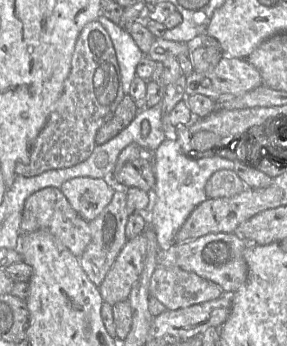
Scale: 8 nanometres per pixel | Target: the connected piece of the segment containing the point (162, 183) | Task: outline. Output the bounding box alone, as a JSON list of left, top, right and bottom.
[144,139,235,250]

